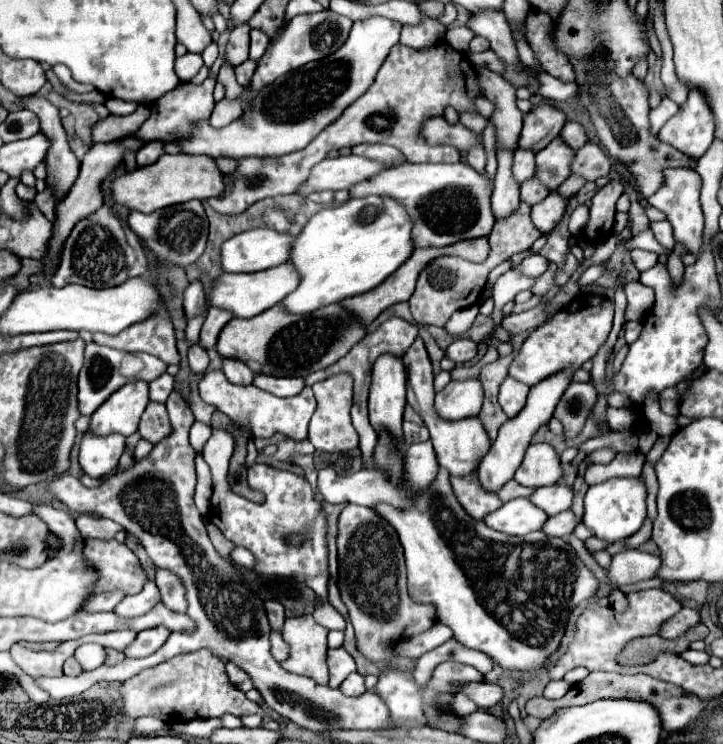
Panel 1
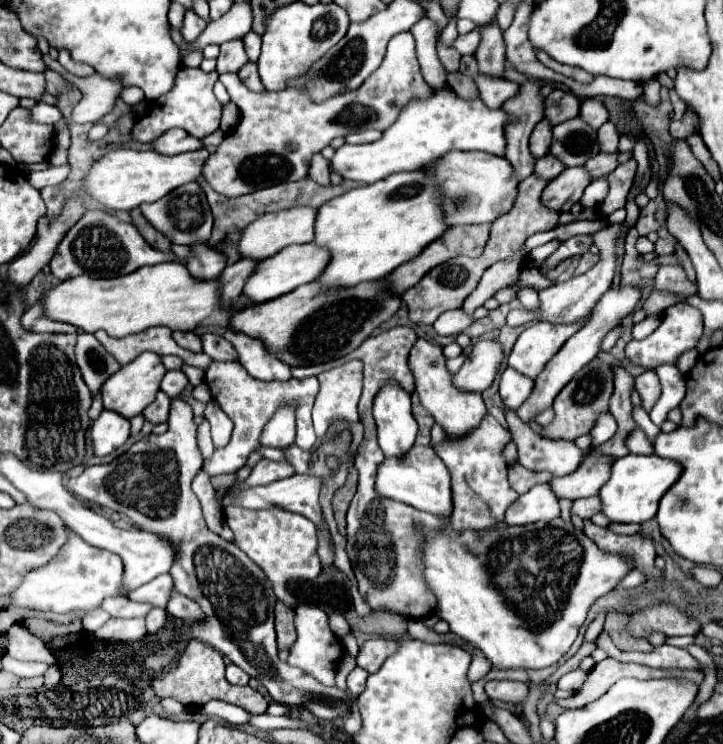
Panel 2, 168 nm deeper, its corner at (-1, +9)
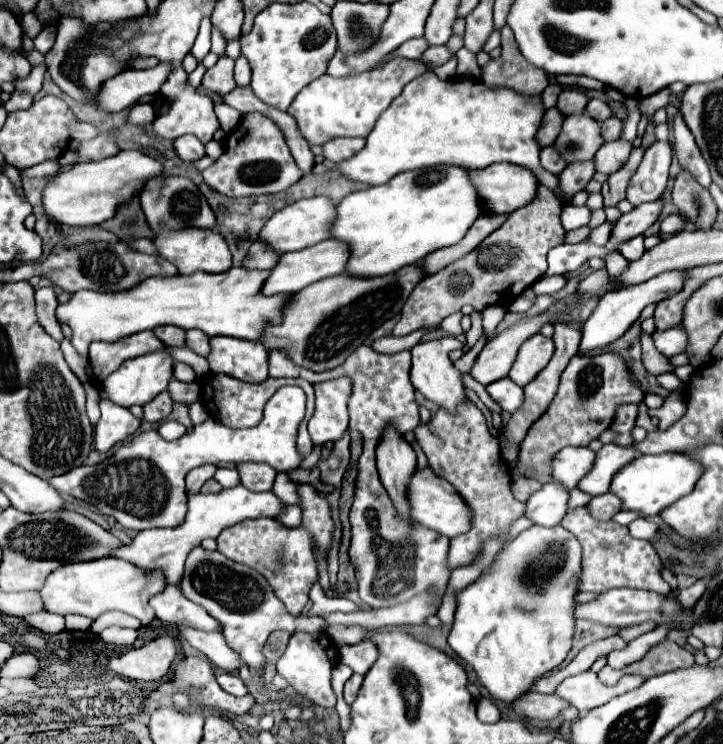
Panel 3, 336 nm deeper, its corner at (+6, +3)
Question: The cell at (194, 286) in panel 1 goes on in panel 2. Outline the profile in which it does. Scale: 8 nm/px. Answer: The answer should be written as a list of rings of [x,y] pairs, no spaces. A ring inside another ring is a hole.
[[[207,243],[193,245],[191,249],[193,249],[193,257],[189,257],[185,261],[189,273],[199,281],[217,279],[225,267],[223,255],[219,255],[219,251],[211,251],[211,247],[207,247]]]

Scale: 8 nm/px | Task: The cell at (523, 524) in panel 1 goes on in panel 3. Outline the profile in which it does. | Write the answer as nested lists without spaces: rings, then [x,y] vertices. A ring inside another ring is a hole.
[[[546,483],[526,501],[526,517],[536,525],[554,527],[568,511],[568,489],[560,483]]]

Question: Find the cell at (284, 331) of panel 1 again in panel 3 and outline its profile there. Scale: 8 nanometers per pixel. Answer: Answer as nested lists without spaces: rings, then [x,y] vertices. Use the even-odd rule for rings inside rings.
[[[420,263],[402,267],[386,277],[350,277],[340,273],[322,281],[308,285],[304,291],[296,293],[286,305],[284,321],[278,327],[268,327],[264,331],[264,345],[268,349],[284,349],[296,365],[326,371],[344,363],[348,353],[362,345],[368,335],[378,329],[384,321],[402,311],[404,301],[412,289],[426,277]]]

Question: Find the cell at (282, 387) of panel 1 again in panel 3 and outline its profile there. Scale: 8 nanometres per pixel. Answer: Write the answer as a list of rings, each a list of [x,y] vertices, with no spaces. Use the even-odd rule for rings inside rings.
[[[212,337],[206,359],[214,375],[224,373],[248,383],[268,379],[268,351],[260,341]]]

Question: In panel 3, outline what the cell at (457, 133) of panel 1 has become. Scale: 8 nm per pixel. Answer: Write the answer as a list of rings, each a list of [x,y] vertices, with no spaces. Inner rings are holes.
[[[426,71],[418,75],[414,81],[410,81],[404,91],[392,101],[392,105],[382,113],[382,117],[376,121],[372,133],[366,139],[366,147],[342,163],[330,163],[324,161],[326,167],[338,167],[348,179],[362,181],[368,185],[384,185],[394,175],[428,167],[428,165],[440,165],[440,163],[452,163],[468,169],[484,169],[494,163],[514,163],[528,167],[536,173],[538,181],[542,185],[548,185],[554,193],[558,193],[558,175],[548,173],[540,165],[540,145],[536,141],[536,133],[540,129],[542,117],[544,117],[544,103],[540,95],[524,97],[516,93],[514,89],[506,87],[488,87],[482,79],[468,79],[468,77],[454,77],[448,81],[438,79],[432,71]]]

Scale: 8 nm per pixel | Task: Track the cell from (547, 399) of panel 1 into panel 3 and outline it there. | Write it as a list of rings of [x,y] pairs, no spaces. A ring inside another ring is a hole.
[[[682,269],[682,271],[666,271],[666,273],[660,273],[644,283],[638,283],[638,285],[632,285],[632,287],[626,287],[622,291],[614,291],[614,293],[606,293],[594,313],[588,317],[588,321],[584,323],[584,331],[582,331],[582,341],[580,341],[580,355],[582,353],[588,353],[590,349],[602,349],[606,347],[608,343],[616,341],[618,337],[622,337],[630,325],[640,317],[642,309],[650,303],[658,303],[658,301],[664,301],[666,297],[672,297],[674,293],[682,291],[684,287],[684,277],[688,275],[688,269]]]

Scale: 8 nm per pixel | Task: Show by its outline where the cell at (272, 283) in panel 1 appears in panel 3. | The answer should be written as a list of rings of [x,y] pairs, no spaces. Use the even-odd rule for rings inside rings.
[[[326,239],[326,241],[320,241],[318,245],[312,245],[312,247],[306,247],[300,251],[292,251],[292,253],[284,253],[282,259],[278,261],[276,269],[272,269],[268,283],[264,283],[262,293],[266,293],[266,295],[298,293],[300,289],[308,287],[314,281],[344,273],[348,257],[350,257],[350,247],[344,241],[336,241],[336,239]]]

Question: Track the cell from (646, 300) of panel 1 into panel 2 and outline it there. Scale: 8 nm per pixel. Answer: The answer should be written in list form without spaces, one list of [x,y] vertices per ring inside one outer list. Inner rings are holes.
[[[663,265],[659,267],[655,279],[653,279],[655,289],[667,289],[677,295],[683,295],[683,301],[691,295],[697,293],[697,287],[687,279],[683,267],[679,265]]]

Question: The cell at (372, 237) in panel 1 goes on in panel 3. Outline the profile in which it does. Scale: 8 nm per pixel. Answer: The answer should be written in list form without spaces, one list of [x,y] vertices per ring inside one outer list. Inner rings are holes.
[[[436,165],[400,173],[392,177],[392,181],[376,187],[368,187],[362,191],[354,191],[338,205],[338,217],[332,227],[332,237],[346,241],[350,247],[350,261],[346,271],[362,277],[382,277],[394,273],[406,265],[420,263],[428,253],[456,245],[464,239],[472,223],[484,215],[484,205],[476,185],[470,179],[466,167],[460,165]]]

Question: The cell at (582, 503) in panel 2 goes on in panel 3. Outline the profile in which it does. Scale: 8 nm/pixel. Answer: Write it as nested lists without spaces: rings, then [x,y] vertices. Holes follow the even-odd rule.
[[[604,493],[604,495],[594,497],[594,499],[588,503],[588,509],[590,509],[590,513],[592,513],[594,519],[598,519],[598,521],[608,521],[608,519],[612,519],[618,511],[622,511],[622,501],[620,501],[620,497],[616,497],[614,493]]]

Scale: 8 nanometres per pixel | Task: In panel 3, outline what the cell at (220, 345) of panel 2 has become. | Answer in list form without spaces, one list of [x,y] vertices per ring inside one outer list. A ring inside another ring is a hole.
[[[188,329],[186,331],[186,347],[190,347],[196,353],[200,353],[202,357],[208,355],[208,341],[210,339],[200,329]]]

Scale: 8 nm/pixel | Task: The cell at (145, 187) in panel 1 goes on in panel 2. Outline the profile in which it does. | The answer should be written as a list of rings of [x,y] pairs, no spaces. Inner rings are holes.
[[[115,149],[93,163],[89,175],[85,177],[85,193],[103,203],[109,211],[131,211],[143,203],[155,203],[169,191],[197,181],[203,175],[203,165],[209,157],[207,149],[187,151],[179,155],[159,155],[155,151],[135,151],[135,149]]]

